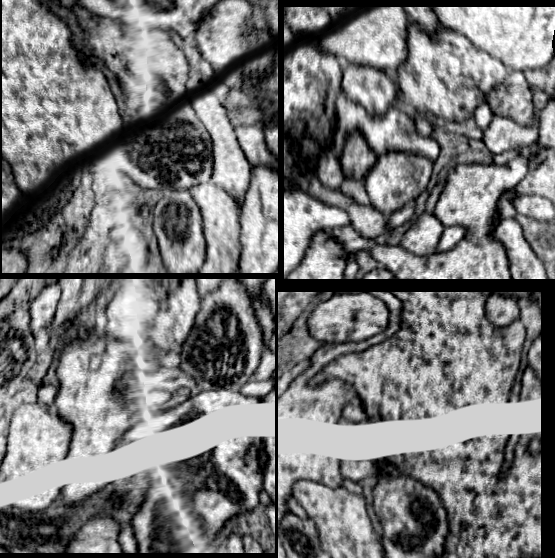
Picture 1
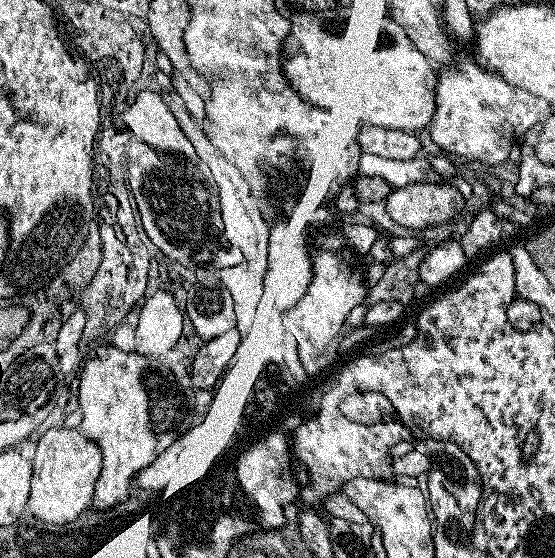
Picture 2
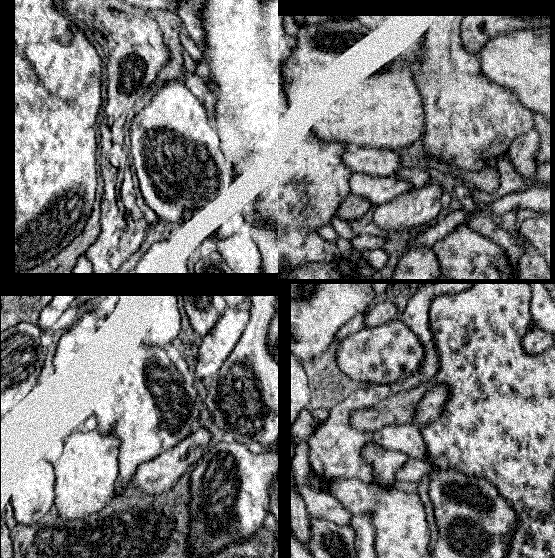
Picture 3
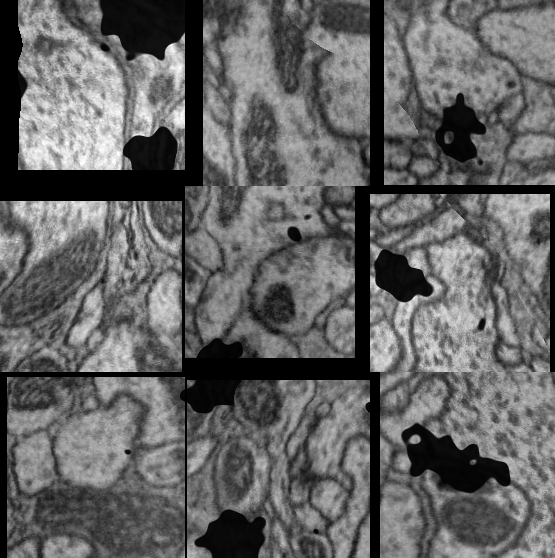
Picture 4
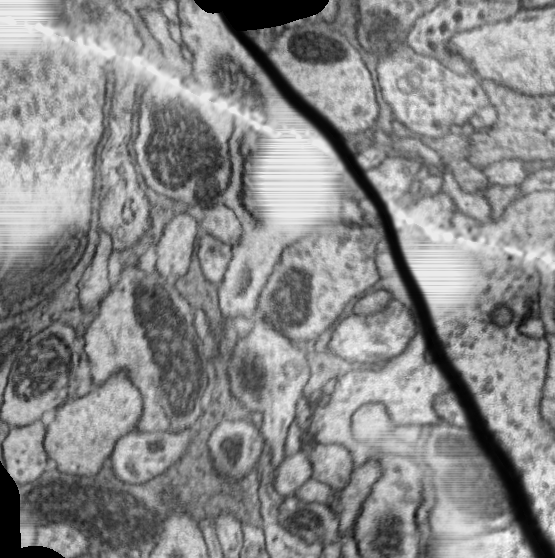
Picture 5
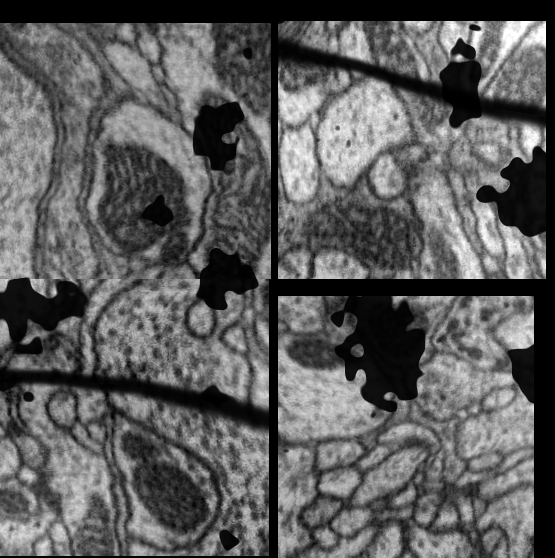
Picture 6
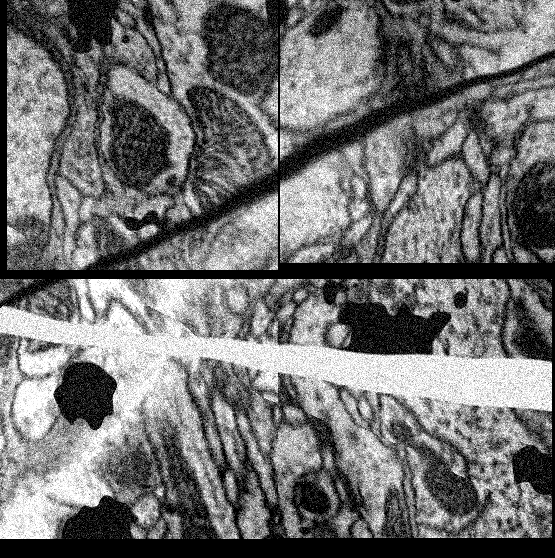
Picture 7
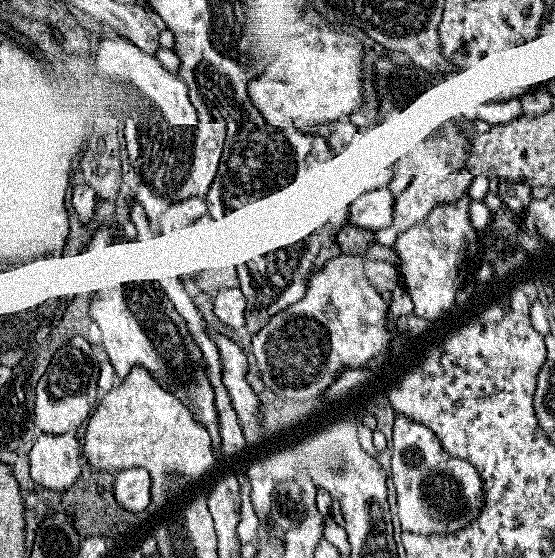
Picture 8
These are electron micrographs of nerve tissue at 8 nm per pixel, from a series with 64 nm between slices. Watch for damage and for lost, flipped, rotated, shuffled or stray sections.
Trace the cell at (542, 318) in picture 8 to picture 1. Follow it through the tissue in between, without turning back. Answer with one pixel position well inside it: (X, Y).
(503, 310)

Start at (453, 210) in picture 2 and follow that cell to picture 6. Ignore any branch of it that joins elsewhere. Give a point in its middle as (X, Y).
(392, 476)

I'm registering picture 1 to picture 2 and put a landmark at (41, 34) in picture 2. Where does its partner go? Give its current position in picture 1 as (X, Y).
(44, 49)

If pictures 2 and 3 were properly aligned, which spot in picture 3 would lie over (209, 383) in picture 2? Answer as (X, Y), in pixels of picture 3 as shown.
(206, 380)

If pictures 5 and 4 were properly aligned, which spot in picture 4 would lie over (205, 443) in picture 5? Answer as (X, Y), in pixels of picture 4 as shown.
(217, 455)

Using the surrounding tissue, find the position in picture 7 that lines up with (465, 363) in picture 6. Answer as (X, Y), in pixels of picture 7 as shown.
(472, 19)

